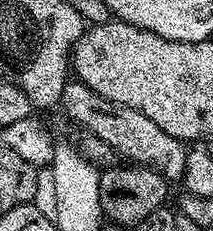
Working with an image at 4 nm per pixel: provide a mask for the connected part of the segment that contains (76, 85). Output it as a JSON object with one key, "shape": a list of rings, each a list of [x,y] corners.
{"shape":[[[77,79],[67,80],[62,99],[61,108],[66,108],[66,113],[78,125],[83,125],[98,141],[103,141],[110,149],[119,153],[119,158],[135,165],[146,165],[166,178],[167,182],[181,182],[184,175],[184,159],[188,152],[187,142],[168,135],[148,115],[140,115],[132,107],[124,107],[104,99],[92,87]]]}

